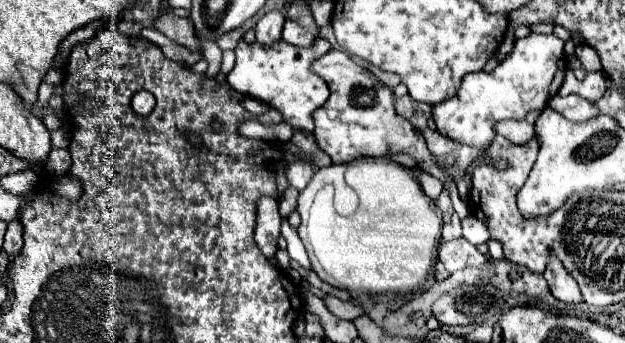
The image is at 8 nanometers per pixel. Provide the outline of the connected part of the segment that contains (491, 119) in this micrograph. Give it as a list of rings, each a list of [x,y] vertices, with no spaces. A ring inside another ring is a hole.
[[[534,32],[528,38],[516,40],[514,54],[508,54],[492,72],[468,74],[462,80],[462,90],[456,96],[432,106],[432,118],[436,122],[436,130],[462,144],[478,148],[484,154],[488,150],[488,144],[492,144],[496,136],[494,122],[504,118],[522,120],[528,112],[542,110],[546,102],[552,96],[556,96],[566,74],[566,58],[562,48],[564,42],[554,34]],[[448,106],[452,114],[450,118],[446,116]]]

